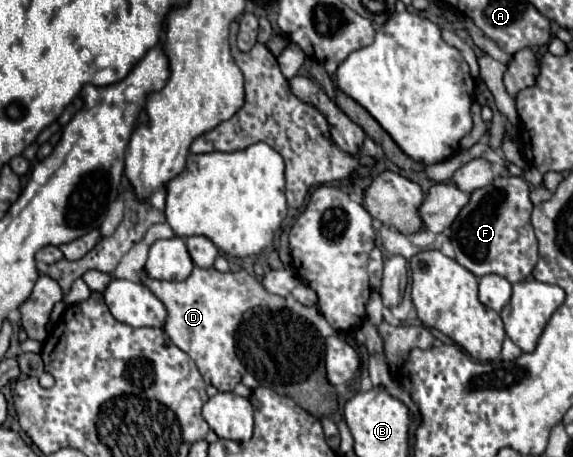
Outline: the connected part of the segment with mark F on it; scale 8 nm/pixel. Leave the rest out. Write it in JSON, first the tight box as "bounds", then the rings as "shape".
{"bounds":[451,177,537,283],"shape":[[[495,177],[491,185],[475,189],[451,225],[455,259],[475,277],[495,273],[511,283],[525,281],[537,265],[537,239],[529,219],[531,211],[529,183],[523,177]]]}

